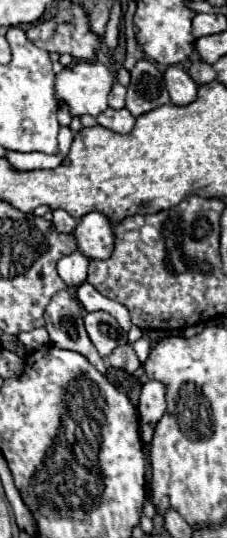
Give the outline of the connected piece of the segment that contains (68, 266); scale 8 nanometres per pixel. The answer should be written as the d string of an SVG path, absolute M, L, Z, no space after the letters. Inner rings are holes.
M75 251L59 259L57 273L67 283L67 287L79 287L87 279L87 265L89 265L89 259L81 251Z

